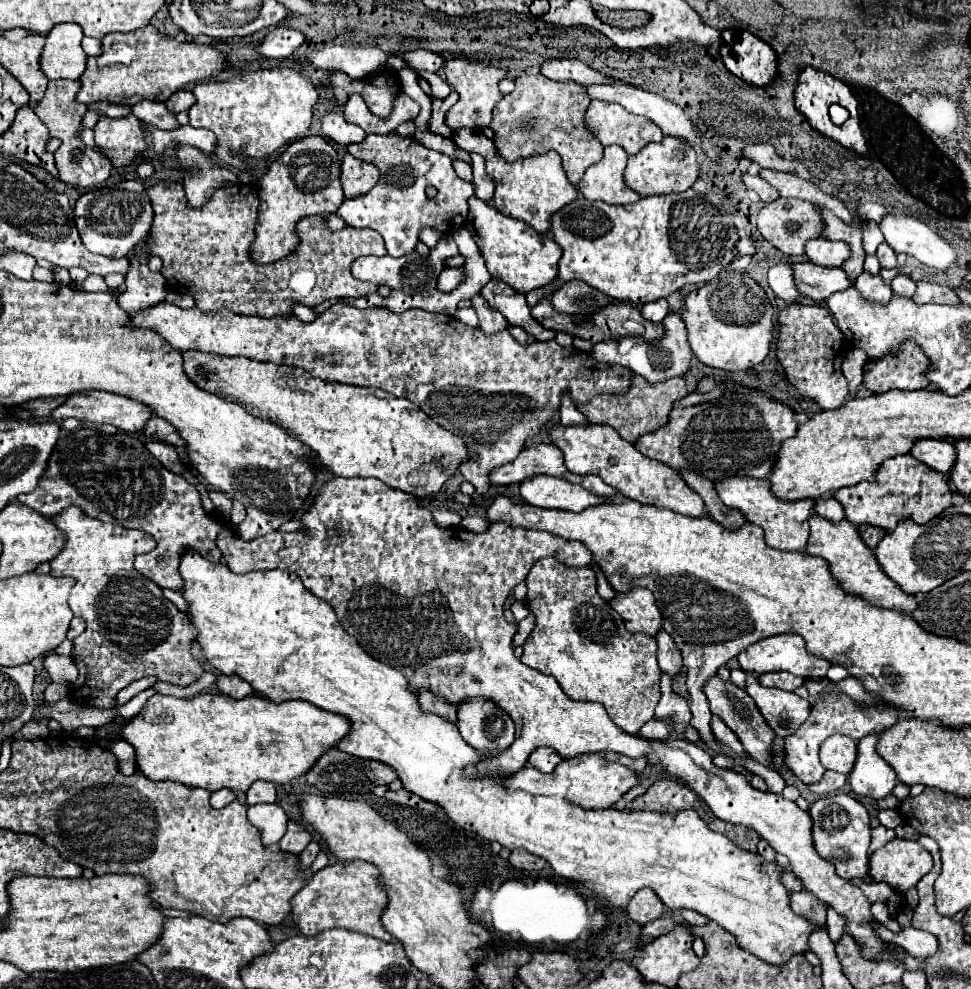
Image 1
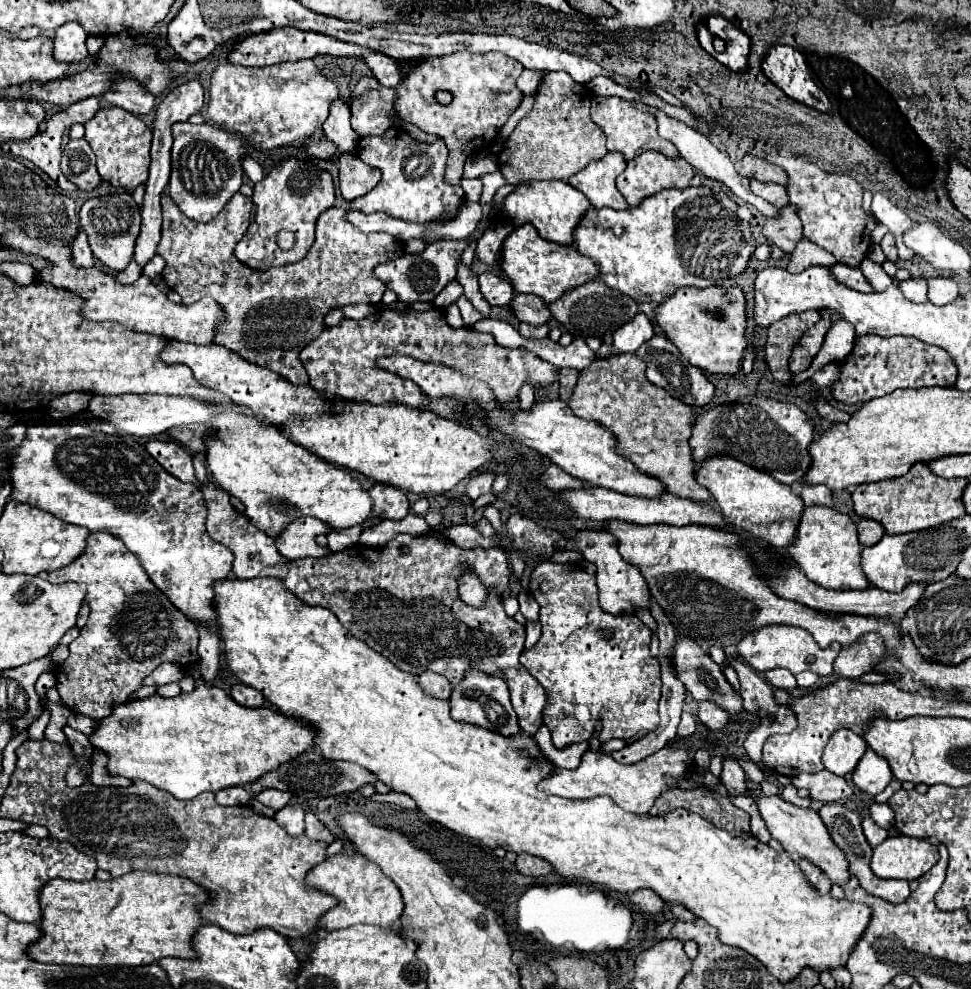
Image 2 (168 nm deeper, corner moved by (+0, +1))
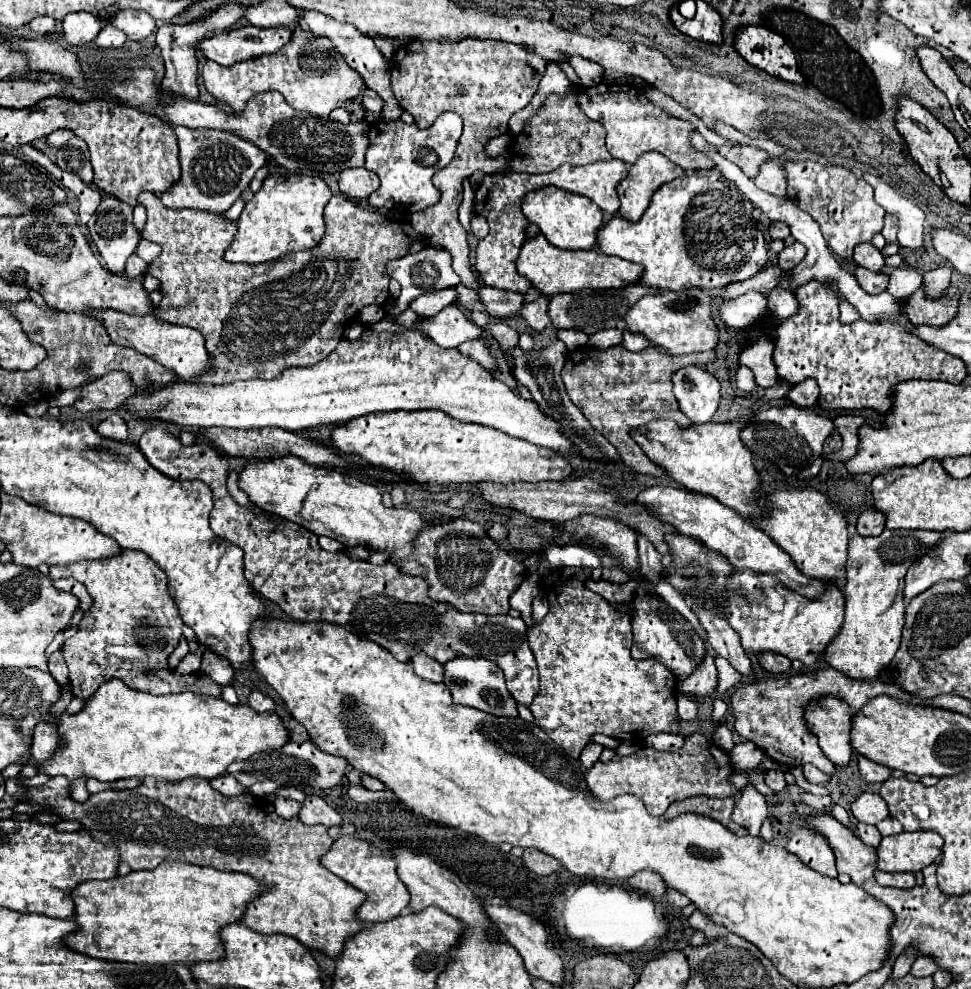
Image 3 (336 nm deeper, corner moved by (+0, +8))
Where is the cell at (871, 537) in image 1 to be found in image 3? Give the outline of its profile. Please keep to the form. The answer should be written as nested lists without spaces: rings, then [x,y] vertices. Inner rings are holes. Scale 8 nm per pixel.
[[[871,507],[859,515],[859,521],[857,521],[859,535],[877,537],[883,533],[883,529],[885,529],[885,515],[881,511],[877,511],[875,507]]]

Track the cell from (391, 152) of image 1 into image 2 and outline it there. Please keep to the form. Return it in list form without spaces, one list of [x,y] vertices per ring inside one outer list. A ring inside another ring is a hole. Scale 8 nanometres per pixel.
[[[389,128],[383,136],[365,136],[357,144],[357,156],[383,172],[381,182],[365,196],[355,198],[351,202],[351,210],[359,210],[365,214],[385,212],[391,218],[399,218],[405,222],[429,222],[443,216],[455,216],[463,204],[465,192],[459,186],[451,186],[445,182],[447,170],[447,146],[443,140],[433,144],[423,144],[413,140],[401,128]]]

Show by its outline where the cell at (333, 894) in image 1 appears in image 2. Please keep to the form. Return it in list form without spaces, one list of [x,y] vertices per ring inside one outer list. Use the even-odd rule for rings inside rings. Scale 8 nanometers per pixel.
[[[345,850],[331,858],[325,858],[321,864],[311,868],[305,884],[307,888],[325,892],[337,900],[337,904],[319,918],[317,926],[325,932],[347,928],[353,924],[371,924],[371,926],[391,928],[397,924],[403,912],[401,892],[397,890],[395,882],[387,878],[373,862],[369,862],[365,856],[359,856],[353,850]]]

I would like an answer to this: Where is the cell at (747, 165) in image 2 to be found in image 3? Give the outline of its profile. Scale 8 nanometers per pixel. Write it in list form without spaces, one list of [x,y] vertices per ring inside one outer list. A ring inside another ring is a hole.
[[[735,145],[729,149],[729,153],[725,155],[731,163],[735,163],[749,179],[753,179],[759,171],[759,165],[763,163],[763,159],[767,159],[767,151],[757,149],[757,147],[741,147]]]

